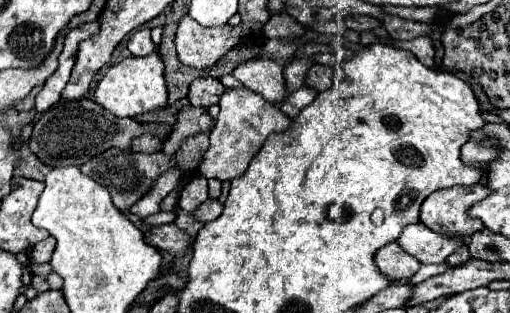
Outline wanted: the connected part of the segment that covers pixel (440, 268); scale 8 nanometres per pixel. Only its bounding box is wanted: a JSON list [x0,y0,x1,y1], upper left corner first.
[411,263,449,284]

